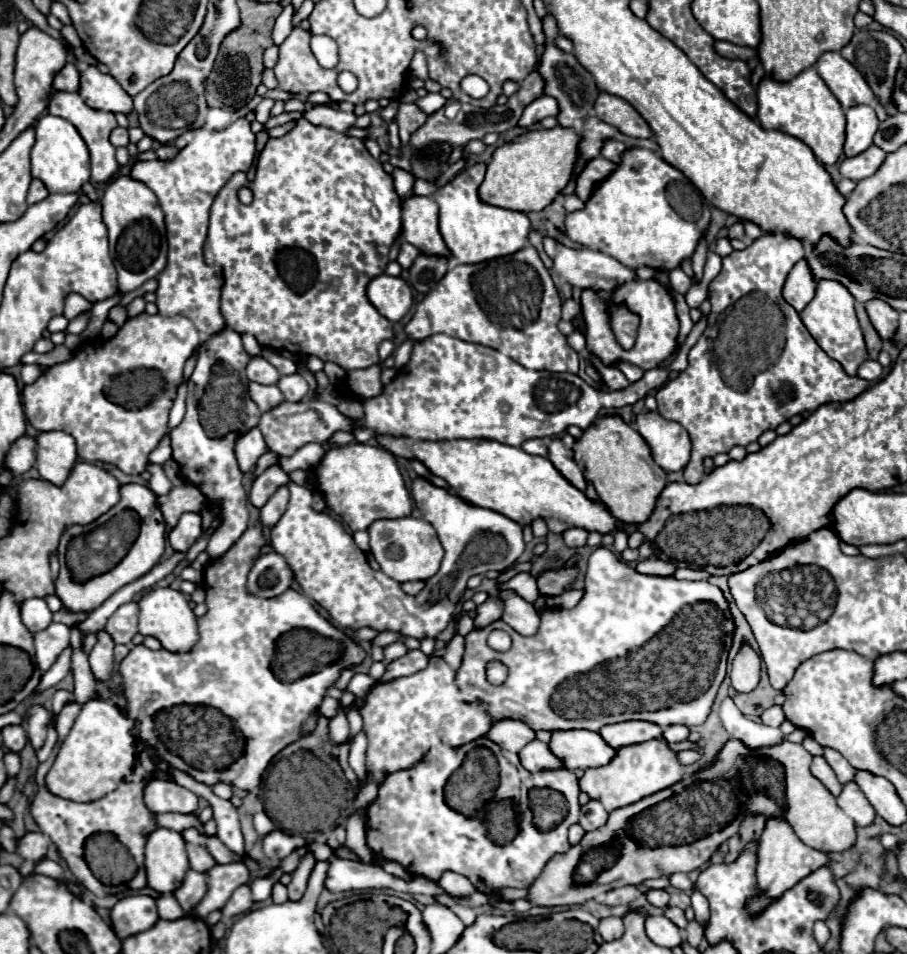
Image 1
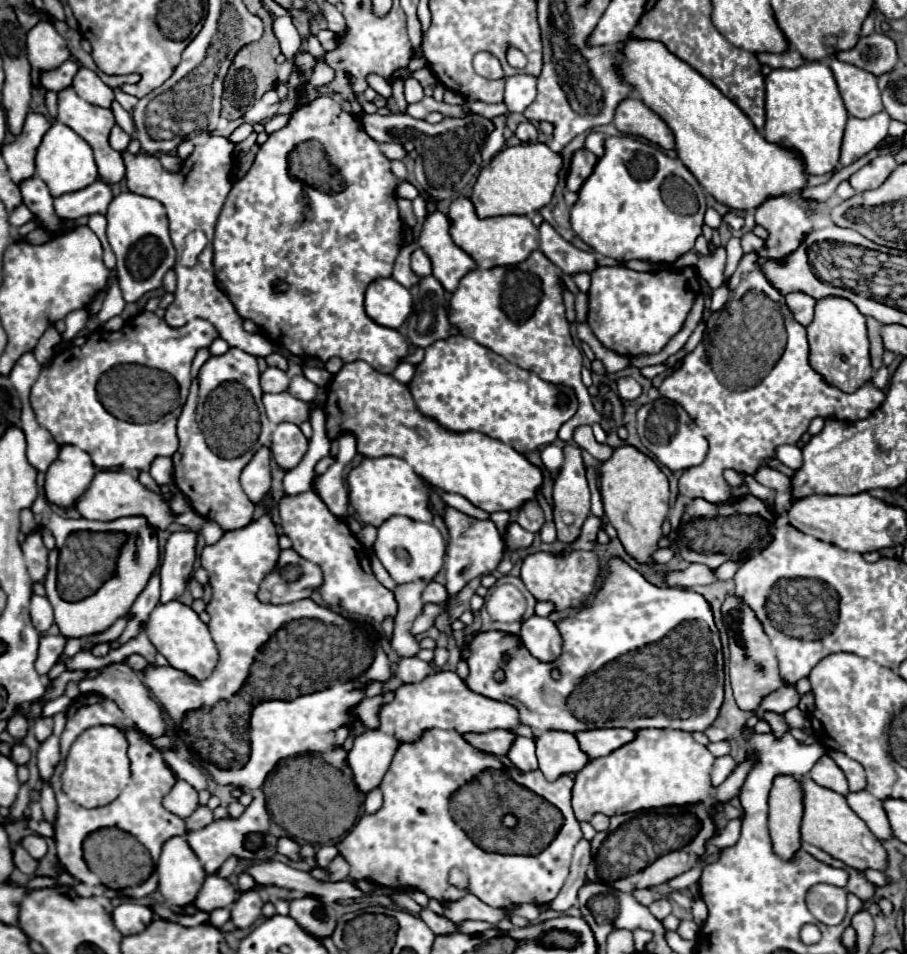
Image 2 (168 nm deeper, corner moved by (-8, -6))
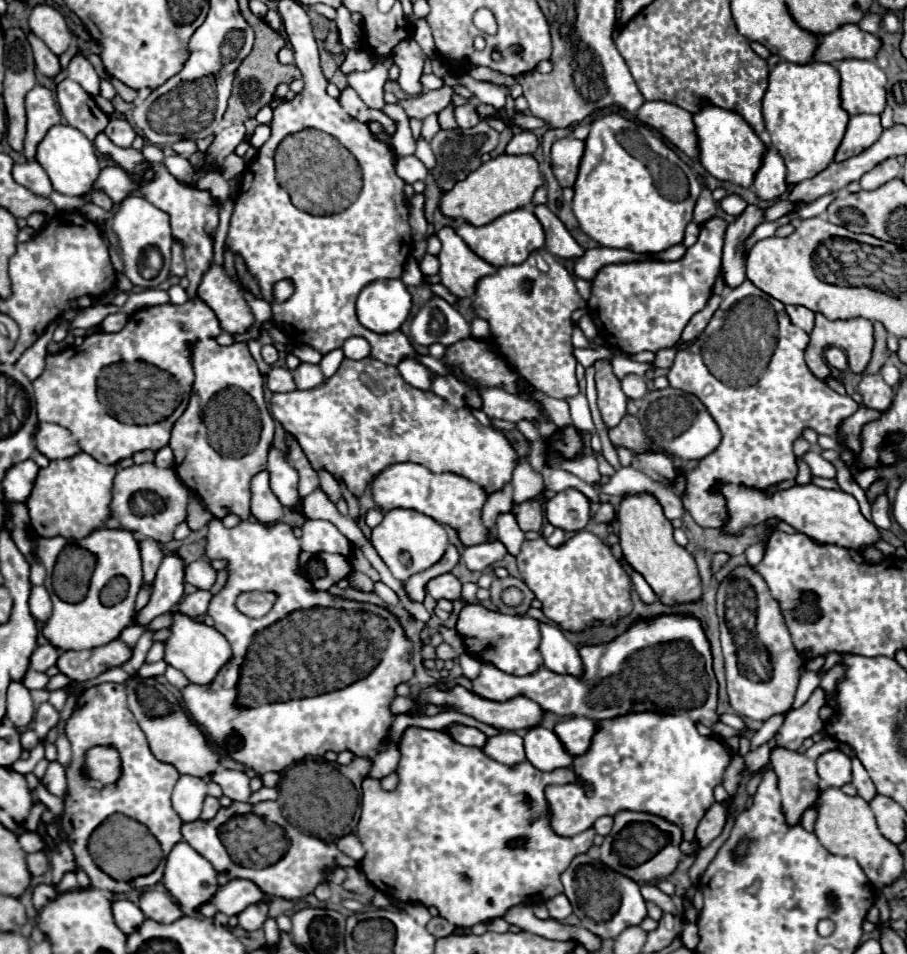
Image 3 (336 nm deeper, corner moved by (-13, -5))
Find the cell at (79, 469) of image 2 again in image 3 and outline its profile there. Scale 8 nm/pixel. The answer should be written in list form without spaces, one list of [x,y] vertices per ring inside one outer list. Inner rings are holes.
[[[85,452],[65,460],[51,460],[47,468],[39,470],[39,478],[35,478],[31,498],[27,498],[25,502],[31,518],[31,534],[43,538],[63,536],[65,540],[79,542],[93,530],[101,528],[111,516],[109,504],[115,474],[117,466],[101,464]]]

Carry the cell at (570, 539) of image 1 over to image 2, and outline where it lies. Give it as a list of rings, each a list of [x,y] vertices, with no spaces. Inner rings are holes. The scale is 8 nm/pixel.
[[[588,515],[588,519],[584,521],[582,525],[582,533],[580,533],[580,539],[584,541],[596,541],[596,535],[598,535],[598,529],[600,529],[602,521],[594,515]]]

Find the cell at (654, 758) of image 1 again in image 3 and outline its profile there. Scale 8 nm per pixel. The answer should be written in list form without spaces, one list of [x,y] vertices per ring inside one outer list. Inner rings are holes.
[[[627,714],[615,722],[595,722],[597,732],[587,754],[575,756],[575,774],[581,782],[593,784],[593,796],[585,796],[581,784],[547,786],[545,798],[549,802],[549,826],[559,836],[575,836],[593,826],[601,816],[615,816],[621,810],[649,812],[677,826],[683,826],[683,840],[691,842],[695,828],[703,814],[713,804],[713,788],[723,782],[723,774],[731,762],[731,750],[717,736],[701,736],[695,722],[687,714]]]

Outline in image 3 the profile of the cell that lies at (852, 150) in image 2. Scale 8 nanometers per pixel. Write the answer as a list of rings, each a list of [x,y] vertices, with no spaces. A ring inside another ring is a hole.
[[[869,114],[851,116],[849,124],[847,124],[847,132],[835,152],[835,162],[843,162],[843,160],[871,148],[879,140],[881,132],[883,132],[883,128],[881,128],[879,116],[869,116]]]

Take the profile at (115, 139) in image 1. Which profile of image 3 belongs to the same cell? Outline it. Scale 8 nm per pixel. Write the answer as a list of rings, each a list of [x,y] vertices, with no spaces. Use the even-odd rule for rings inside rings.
[[[111,118],[107,128],[105,128],[105,134],[109,136],[109,140],[115,146],[121,146],[121,148],[129,148],[131,142],[135,140],[135,136],[137,136],[135,128],[123,118]]]

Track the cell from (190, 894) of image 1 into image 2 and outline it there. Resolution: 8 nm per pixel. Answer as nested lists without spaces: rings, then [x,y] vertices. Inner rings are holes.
[[[208,875],[194,905],[200,911],[214,911],[220,907],[228,907],[236,899],[236,889],[228,879],[222,879],[220,875]]]

